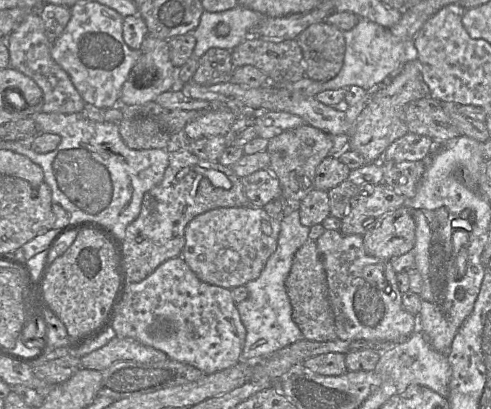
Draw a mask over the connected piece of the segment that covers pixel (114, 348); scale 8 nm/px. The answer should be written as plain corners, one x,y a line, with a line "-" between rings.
113,337
103,347
81,358
81,367
102,372
119,361
156,363
167,359
167,355
153,347
127,337

